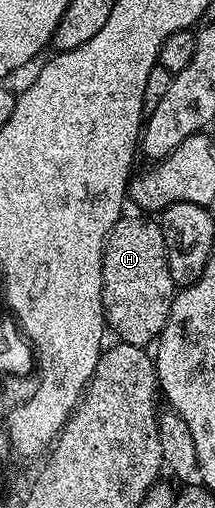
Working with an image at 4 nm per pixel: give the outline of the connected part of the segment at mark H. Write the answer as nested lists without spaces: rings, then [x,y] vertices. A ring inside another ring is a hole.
[[[135,214],[129,219],[128,216],[121,217],[112,226],[104,243],[104,317],[111,334],[113,331],[119,342],[147,348],[159,340],[170,317],[172,297],[178,288],[170,277],[168,250],[159,222],[155,218]]]

